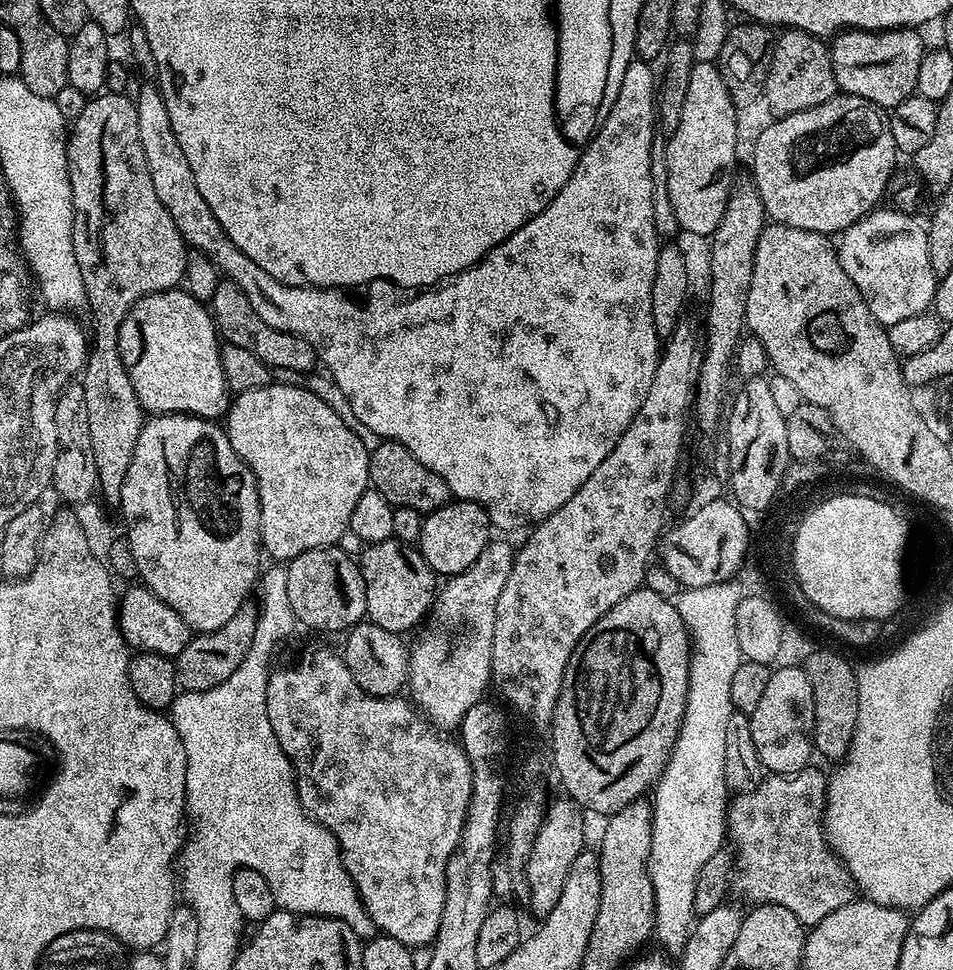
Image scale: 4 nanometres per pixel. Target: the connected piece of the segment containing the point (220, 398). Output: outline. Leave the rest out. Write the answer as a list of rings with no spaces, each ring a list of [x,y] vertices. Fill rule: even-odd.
[[[179,287],[168,292],[155,292],[142,298],[128,311],[118,334],[118,350],[134,382],[134,394],[148,414],[185,412],[188,416],[201,416],[207,420],[219,421],[227,413],[230,403],[230,389],[224,377],[222,340],[218,335],[212,313],[201,301],[194,299]]]

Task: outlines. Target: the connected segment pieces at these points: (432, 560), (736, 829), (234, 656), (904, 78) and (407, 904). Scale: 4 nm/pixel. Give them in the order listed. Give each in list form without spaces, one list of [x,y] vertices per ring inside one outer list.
[[[453,499],[438,510],[425,515],[418,547],[437,577],[447,578],[466,570],[470,562],[474,562],[478,554],[482,554],[489,539],[490,525],[486,510],[469,500]]]
[[[815,766],[803,768],[800,772],[789,772],[787,774],[768,774],[761,779],[760,784],[754,790],[742,792],[731,797],[728,811],[726,813],[726,836],[730,841],[731,847],[734,849],[734,892],[741,896],[744,900],[749,900],[749,905],[757,904],[777,904],[778,906],[786,906],[786,910],[790,910],[790,914],[794,914],[794,918],[798,918],[800,923],[805,926],[811,926],[822,922],[822,918],[826,918],[826,914],[834,914],[834,910],[838,910],[838,906],[846,906],[857,895],[858,889],[855,880],[852,879],[848,872],[848,867],[844,865],[844,861],[832,851],[824,834],[824,799],[828,797],[828,776],[820,773]]]
[[[246,602],[234,613],[234,618],[229,618],[225,624],[218,626],[218,630],[193,635],[182,654],[175,657],[177,685],[185,692],[214,690],[214,686],[222,686],[222,682],[226,682],[226,678],[230,678],[230,674],[242,666],[242,658],[250,654],[257,615],[257,605]]]
[[[850,28],[831,37],[832,69],[836,87],[841,93],[868,100],[881,110],[891,110],[916,92],[918,66],[926,51],[926,43],[916,28],[869,30]]]
[[[308,648],[301,654],[300,661],[298,661],[293,668],[280,668],[277,672],[276,669],[269,671],[268,685],[266,686],[266,714],[270,718],[270,730],[274,730],[274,738],[278,738],[278,746],[282,746],[282,750],[288,755],[288,761],[292,763],[292,770],[296,774],[296,793],[300,795],[302,806],[322,827],[328,829],[332,837],[340,843],[340,855],[344,857],[344,868],[350,874],[350,878],[356,887],[356,892],[360,895],[360,900],[363,902],[365,910],[370,914],[373,925],[375,925],[383,935],[389,936],[390,938],[398,938],[398,942],[402,942],[410,949],[419,950],[423,944],[424,947],[431,945],[438,934],[438,926],[442,922],[442,906],[446,904],[446,870],[448,869],[448,864],[452,860],[452,856],[456,853],[459,846],[460,839],[462,838],[463,826],[466,822],[467,807],[470,806],[472,766],[460,744],[457,743],[455,739],[447,740],[447,738],[444,737],[447,735],[441,734],[437,729],[433,728],[432,725],[425,720],[424,715],[413,707],[403,695],[371,696],[370,694],[366,694],[366,690],[362,690],[362,686],[358,686],[358,682],[354,682],[354,674],[350,674],[350,670],[346,666],[343,655],[341,655],[339,651],[331,652],[328,648]]]

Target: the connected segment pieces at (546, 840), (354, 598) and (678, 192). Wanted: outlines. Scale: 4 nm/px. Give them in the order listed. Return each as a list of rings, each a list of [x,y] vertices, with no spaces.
[[[571,798],[556,800],[547,805],[544,821],[538,830],[538,838],[534,838],[534,849],[528,855],[527,876],[531,886],[529,909],[538,915],[538,918],[548,916],[550,910],[562,896],[562,888],[569,876],[570,862],[574,862],[582,851],[584,844],[584,816],[579,804]]]
[[[337,546],[308,548],[287,561],[286,594],[297,621],[316,632],[347,633],[366,616],[366,586],[359,563]]]
[[[698,61],[693,63],[692,69],[690,70],[689,86],[686,89],[685,102],[682,103],[682,116],[679,119],[678,128],[674,130],[671,136],[667,137],[667,148],[665,150],[666,182],[669,183],[670,206],[674,206],[674,220],[680,224],[681,229],[683,229],[685,233],[688,231],[692,236],[711,237],[712,231],[718,226],[718,222],[722,222],[722,214],[726,210],[728,196],[734,187],[732,175],[736,172],[736,115],[738,115],[738,109],[735,102],[730,98],[730,90],[722,78],[719,67],[710,61]]]

